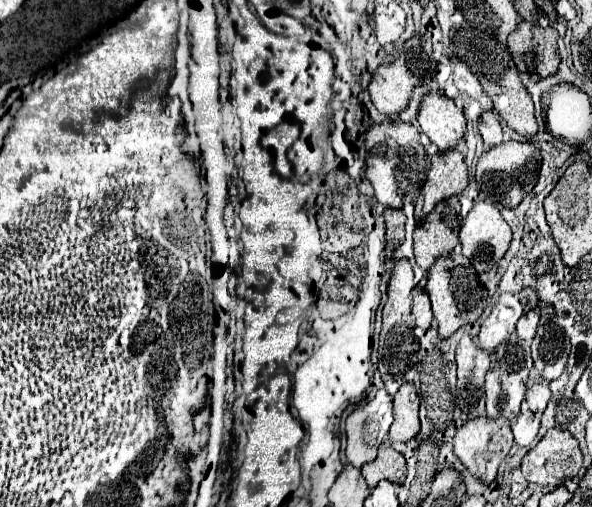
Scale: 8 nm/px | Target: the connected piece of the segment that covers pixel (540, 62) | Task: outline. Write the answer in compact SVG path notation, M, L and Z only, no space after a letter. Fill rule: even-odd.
M522 21L518 29L508 37L508 49L518 71L536 75L540 79L550 77L558 71L558 31Z

